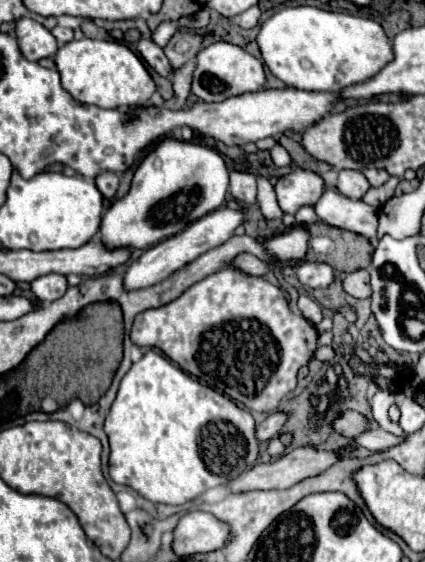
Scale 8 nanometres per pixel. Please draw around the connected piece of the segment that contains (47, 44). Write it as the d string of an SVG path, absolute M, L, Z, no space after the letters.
M24 18L16 22L16 38L26 60L42 60L58 52L58 40L36 20Z

